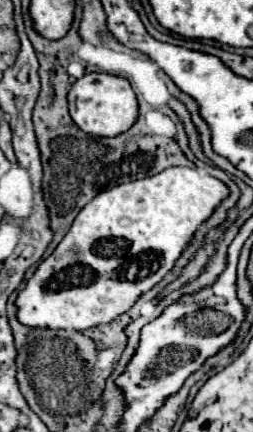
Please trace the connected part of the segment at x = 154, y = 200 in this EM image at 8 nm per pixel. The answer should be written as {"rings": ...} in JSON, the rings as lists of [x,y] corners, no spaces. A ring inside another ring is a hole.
{"rings":[[[165,168],[163,172],[113,186],[99,192],[73,220],[69,232],[59,242],[55,252],[45,258],[33,278],[29,278],[25,290],[19,292],[17,320],[31,328],[51,328],[51,330],[87,330],[97,324],[111,322],[119,314],[131,310],[135,300],[153,288],[167,272],[173,268],[175,258],[181,256],[183,248],[189,244],[193,232],[203,220],[207,220],[217,204],[229,194],[227,186],[195,168]]]}

